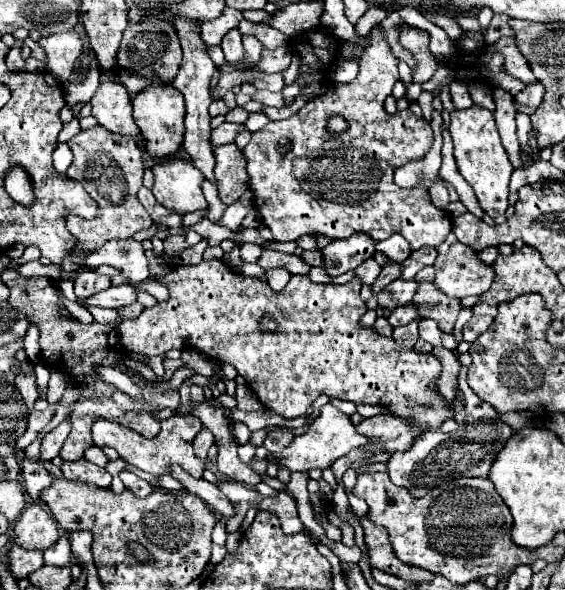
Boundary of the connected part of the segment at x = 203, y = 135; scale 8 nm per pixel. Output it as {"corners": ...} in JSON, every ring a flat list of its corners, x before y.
{"corners":[[183,21,183,25,175,25,179,39,181,39,181,47,183,47,183,61,179,67,179,73,173,81,175,89,181,91,183,99,185,99,185,141,183,141,183,149,189,153,191,163,205,175,205,179,209,179,215,187,217,187,217,179,213,173,215,167,215,153,213,153,213,145,211,145,211,127,209,127,209,105,211,105,211,77,215,73,215,63,209,59,207,51,205,51,205,43,199,37,199,25,191,25,191,21]]}

